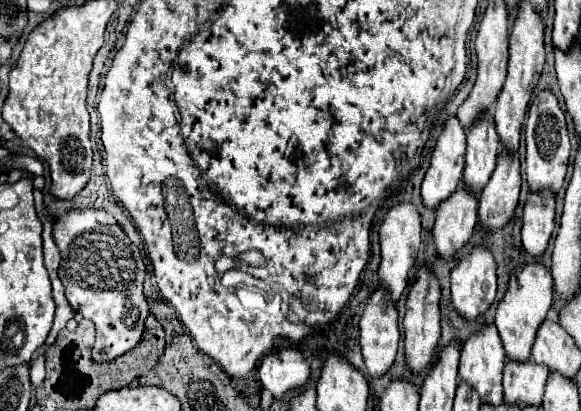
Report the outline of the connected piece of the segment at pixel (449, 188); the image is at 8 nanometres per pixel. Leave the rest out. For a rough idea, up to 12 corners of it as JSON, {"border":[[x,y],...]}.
{"border":[[447,119],[421,185],[423,205],[437,211],[459,187],[465,131]]}

